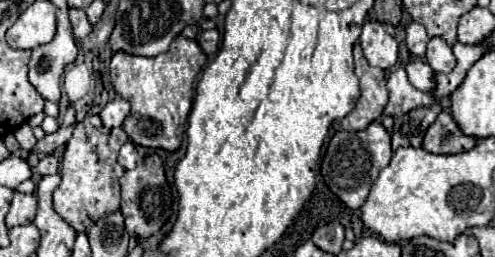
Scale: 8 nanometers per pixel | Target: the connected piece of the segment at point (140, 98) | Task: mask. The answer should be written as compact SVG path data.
M176 36L170 50L154 58L134 56L128 52L112 54L110 80L116 94L130 102L132 110L124 120L124 130L134 144L148 148L164 148L174 152L180 148L184 138L186 120L194 100L194 80L204 68L208 56L202 52L196 40Z

